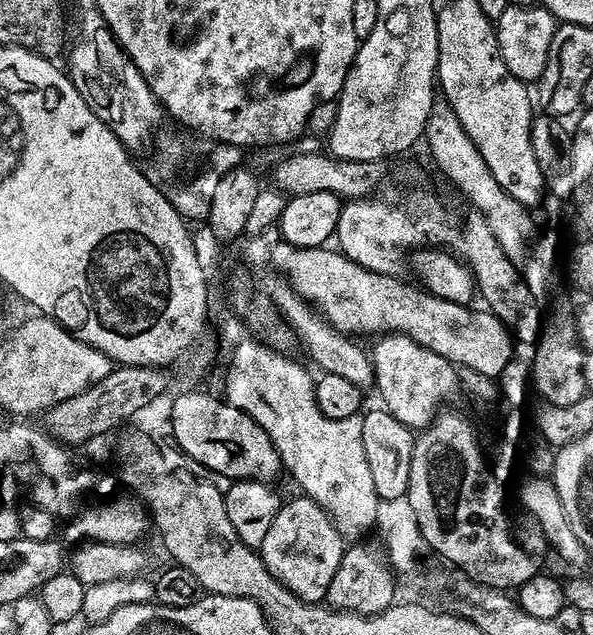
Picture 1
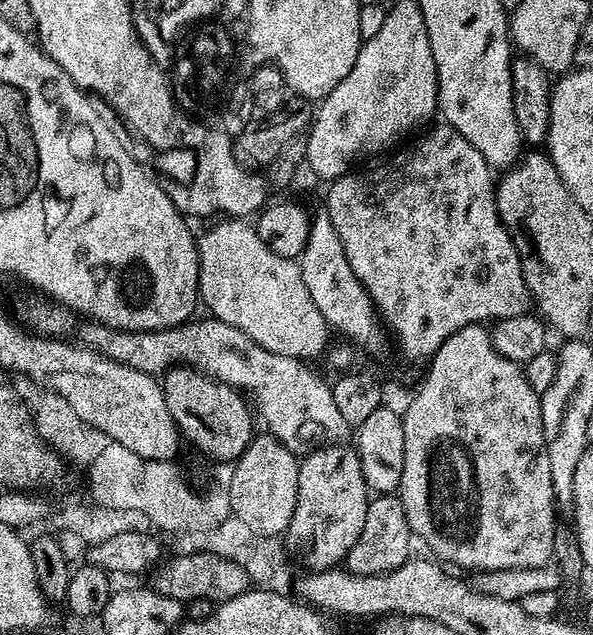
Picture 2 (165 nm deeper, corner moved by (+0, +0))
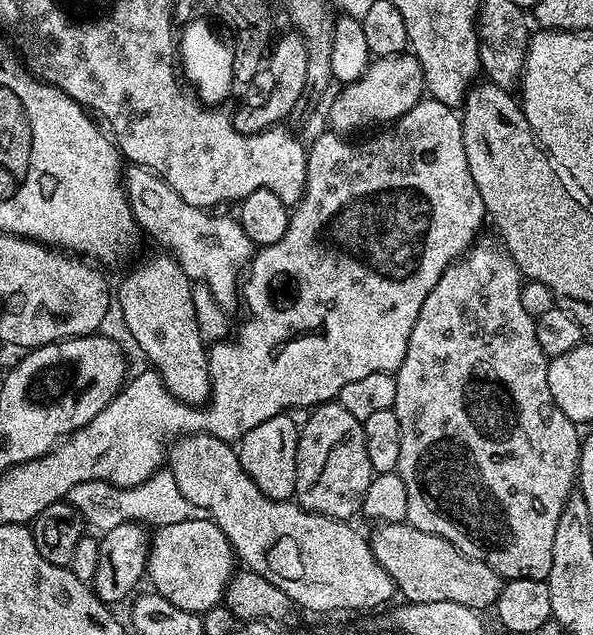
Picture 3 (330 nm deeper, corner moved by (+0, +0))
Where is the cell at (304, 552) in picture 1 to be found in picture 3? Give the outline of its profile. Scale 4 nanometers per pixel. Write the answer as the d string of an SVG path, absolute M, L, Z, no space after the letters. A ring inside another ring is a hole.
M339 402L321 404L311 409L309 416L312 417L299 429L296 447L295 503L307 512L351 521L352 515L360 512L374 475L366 455L364 425Z

